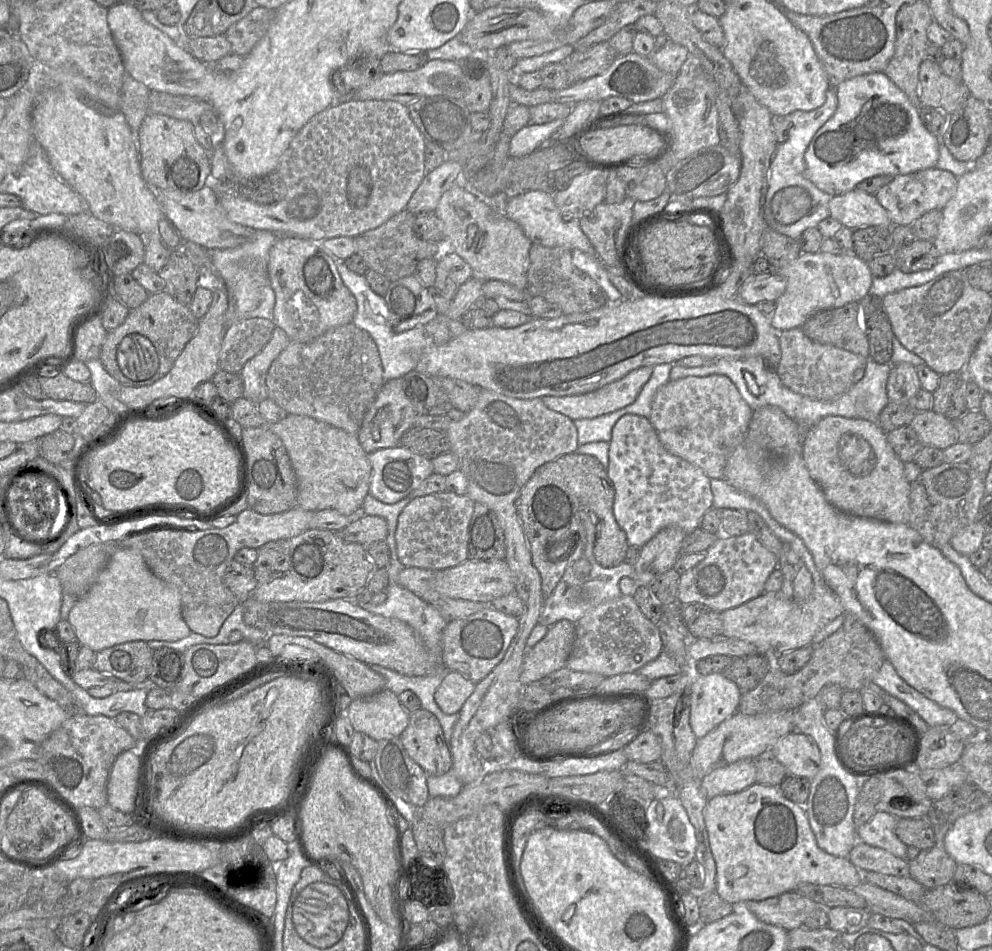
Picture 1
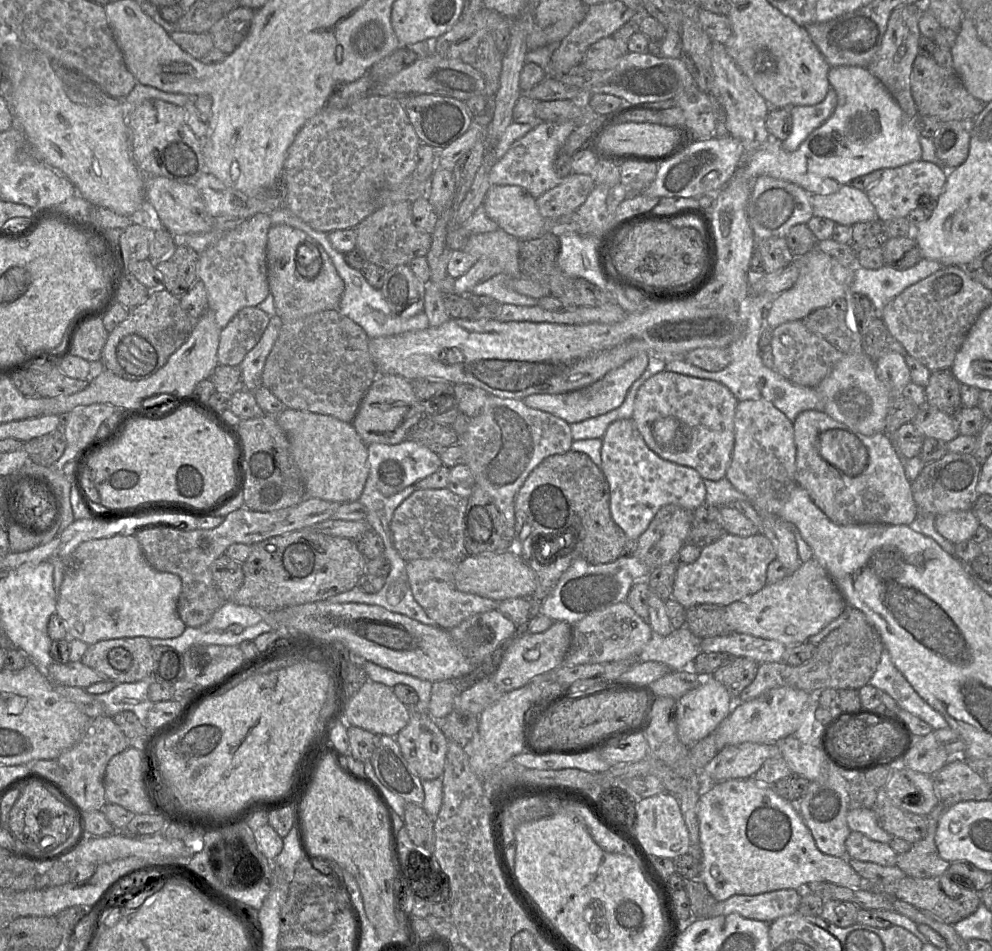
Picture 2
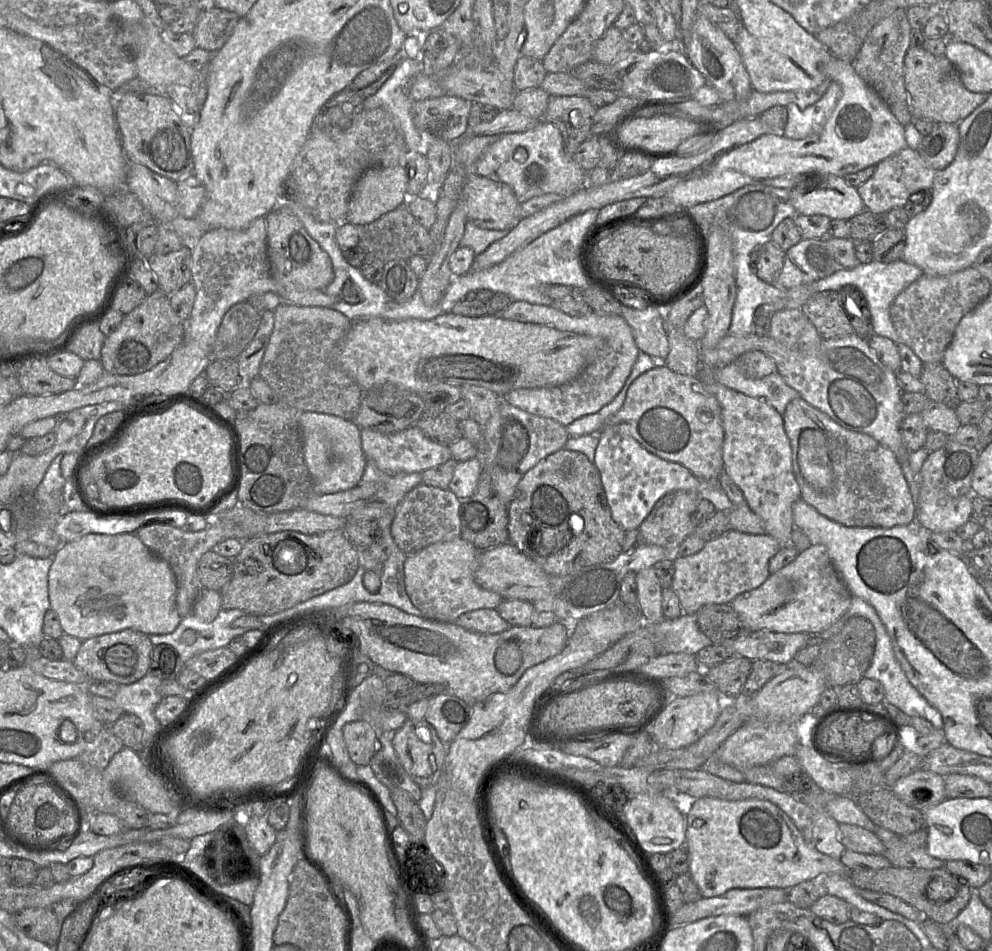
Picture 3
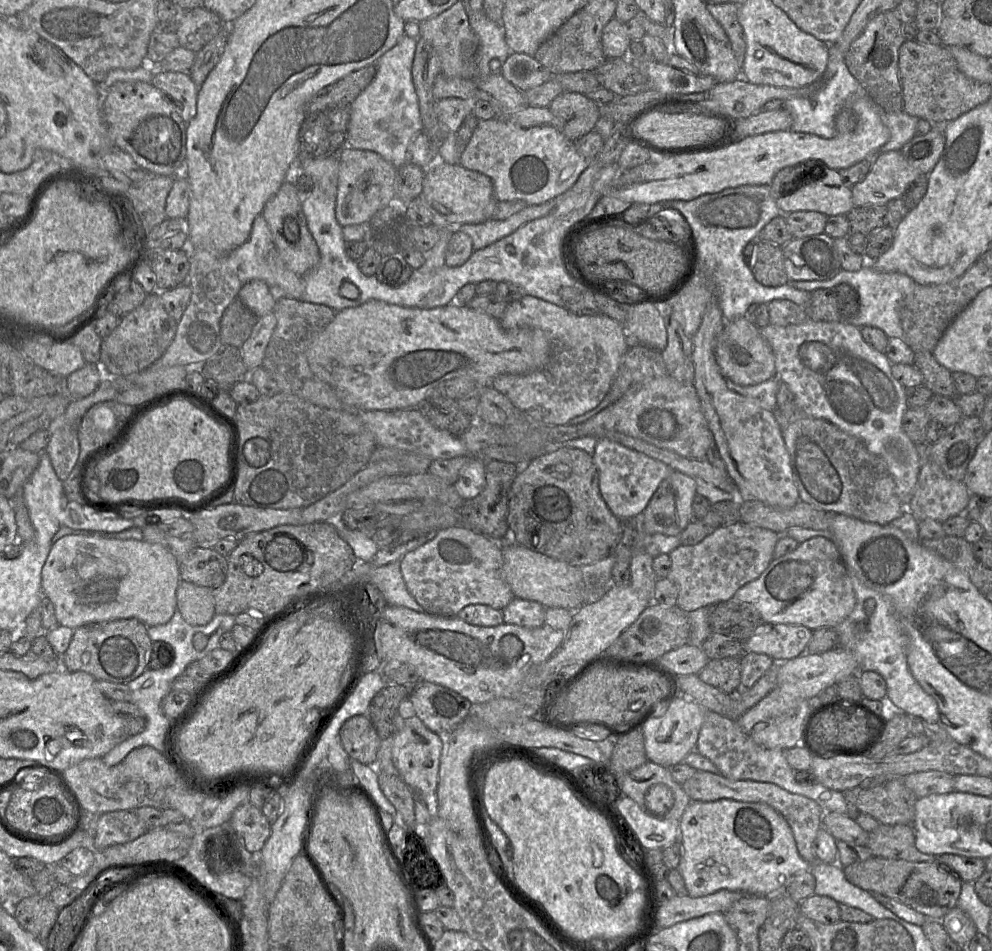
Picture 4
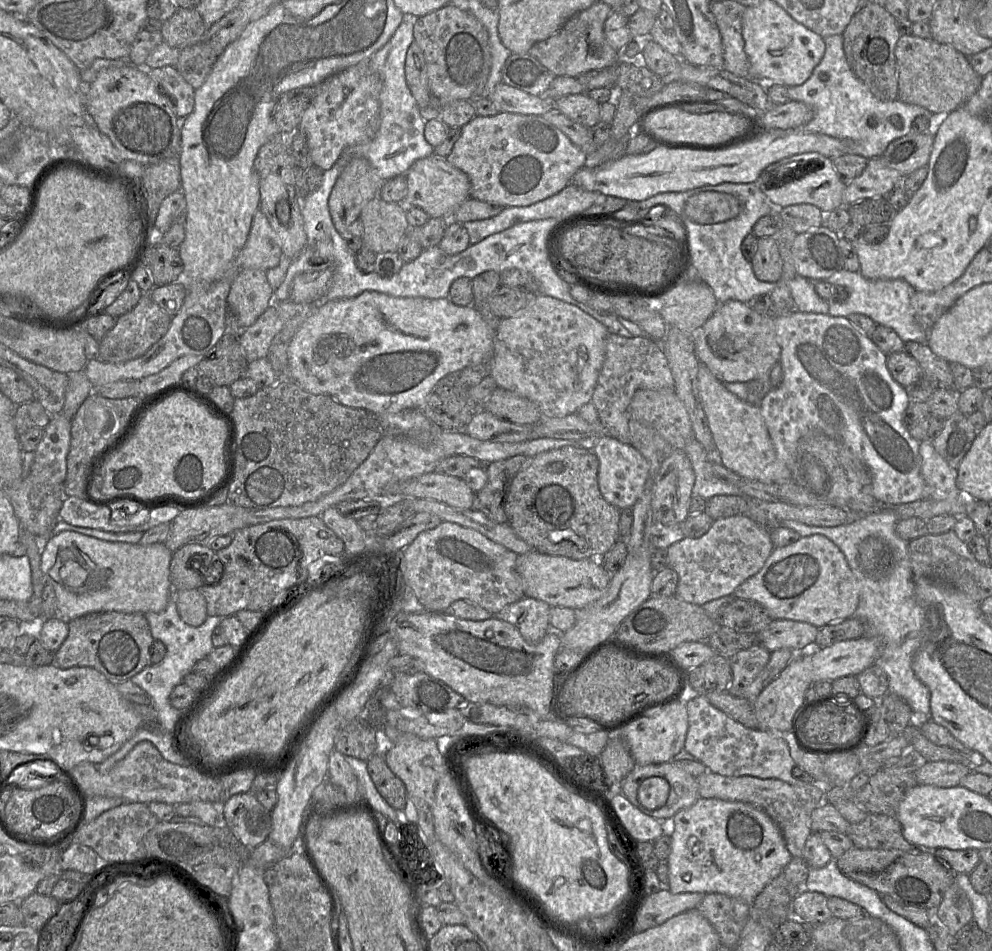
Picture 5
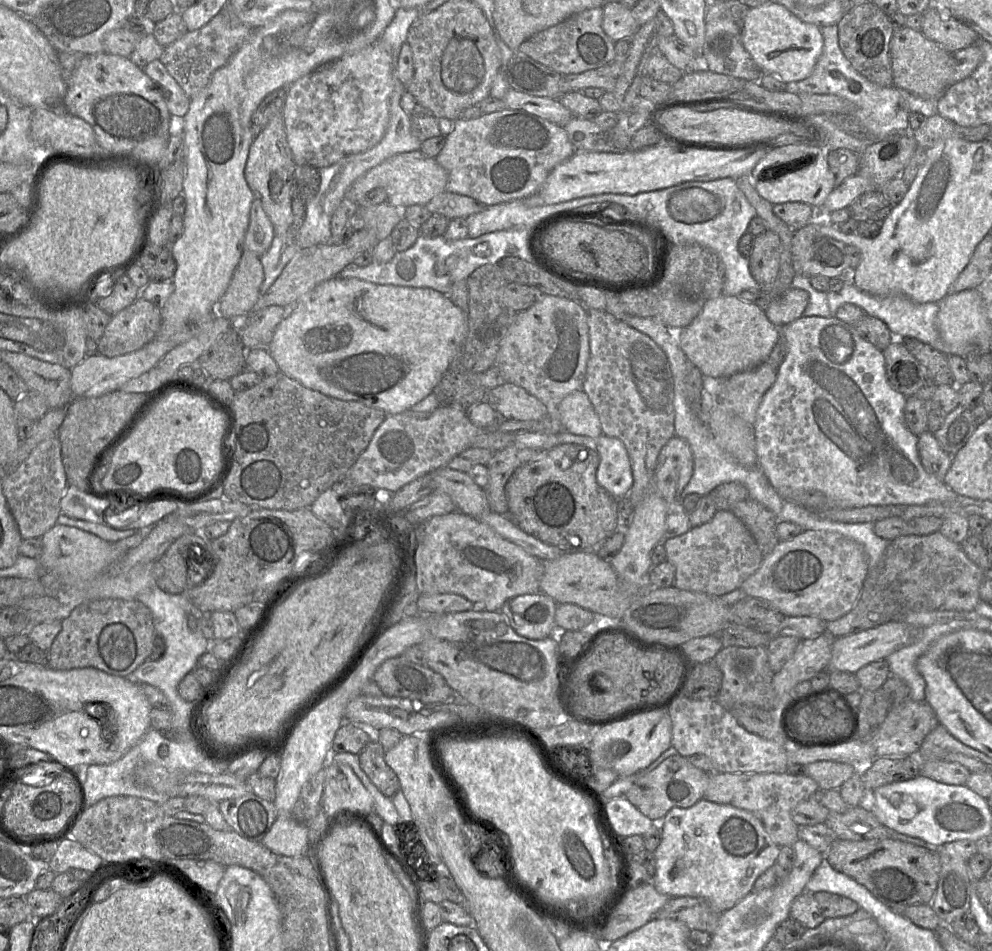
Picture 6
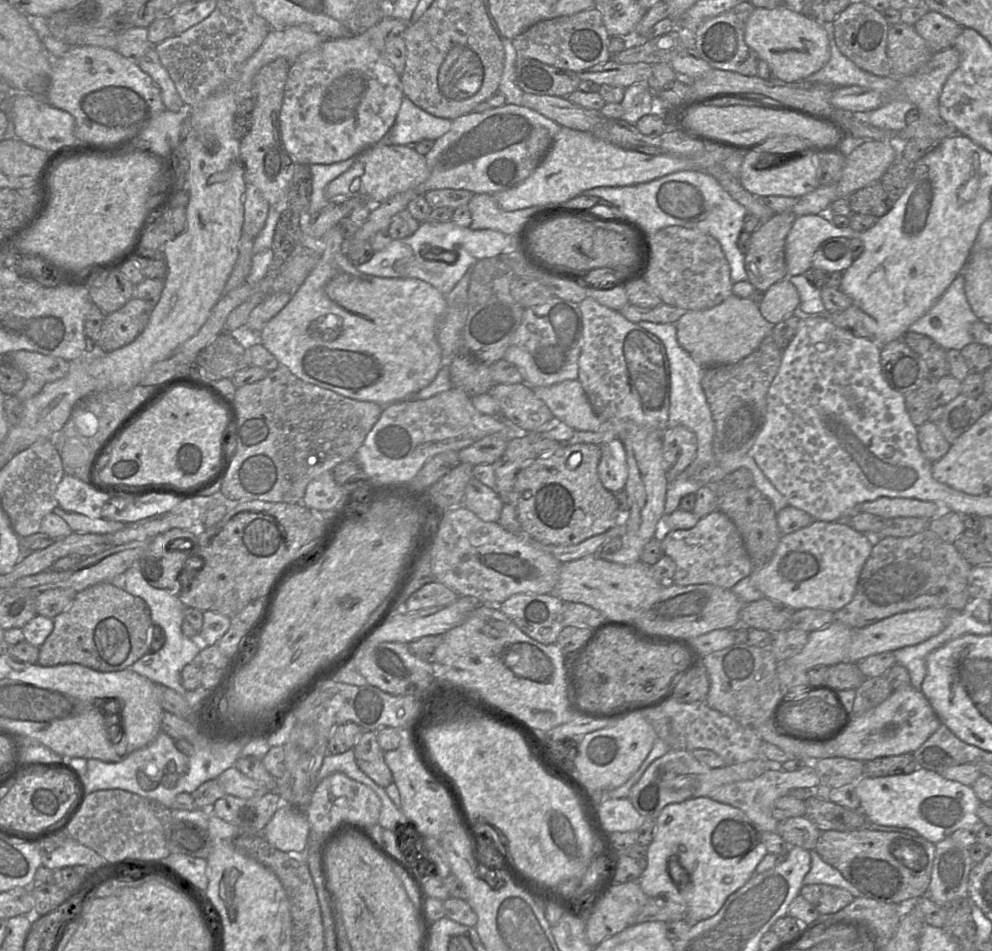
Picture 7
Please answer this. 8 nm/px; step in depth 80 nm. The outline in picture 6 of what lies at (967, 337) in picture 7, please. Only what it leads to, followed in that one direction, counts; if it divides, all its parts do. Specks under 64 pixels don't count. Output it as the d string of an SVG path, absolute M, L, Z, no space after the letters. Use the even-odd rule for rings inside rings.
M850 272L843 275L843 277L842 288L838 292L827 293L828 306L832 317L843 304L853 304L861 308L865 314L883 321L897 339L916 338L946 355L950 354L950 348L942 340L937 328L940 301L920 304L902 295L874 296L859 289L851 281Z

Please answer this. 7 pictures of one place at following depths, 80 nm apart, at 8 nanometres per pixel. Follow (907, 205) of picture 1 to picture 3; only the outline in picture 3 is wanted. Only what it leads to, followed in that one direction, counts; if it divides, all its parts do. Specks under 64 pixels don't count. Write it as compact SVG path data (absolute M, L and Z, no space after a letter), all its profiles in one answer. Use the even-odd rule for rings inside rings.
M904 148L879 162L874 174L857 187L857 191L868 210L885 214L895 207L904 207L912 194L925 189L932 190L936 173L916 150Z

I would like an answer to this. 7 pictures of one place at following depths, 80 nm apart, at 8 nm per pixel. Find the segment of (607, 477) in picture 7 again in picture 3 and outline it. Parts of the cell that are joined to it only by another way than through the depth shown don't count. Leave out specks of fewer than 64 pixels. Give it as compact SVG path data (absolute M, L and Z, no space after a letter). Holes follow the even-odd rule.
M614 427L599 432L594 465L597 467L613 520L625 531L639 529L655 504L674 491L698 492L701 485L689 469L679 463L664 460L642 447L635 439Z

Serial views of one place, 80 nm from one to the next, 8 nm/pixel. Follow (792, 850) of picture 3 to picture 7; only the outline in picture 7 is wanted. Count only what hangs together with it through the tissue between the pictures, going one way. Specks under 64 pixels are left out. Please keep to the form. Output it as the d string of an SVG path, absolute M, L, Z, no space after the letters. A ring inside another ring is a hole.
M698 797L665 806L657 818L656 834L647 847L647 867L638 884L649 897L668 898L688 909L686 923L696 924L714 916L727 898L744 886L768 853L761 841L761 830L741 810Z

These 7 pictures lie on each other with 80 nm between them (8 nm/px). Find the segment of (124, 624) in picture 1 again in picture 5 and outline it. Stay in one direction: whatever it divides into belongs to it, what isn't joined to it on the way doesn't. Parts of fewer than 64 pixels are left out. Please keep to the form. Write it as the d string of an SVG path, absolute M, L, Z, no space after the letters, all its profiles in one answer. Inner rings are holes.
M62 531L47 541L41 569L56 595L57 616L66 623L96 612L160 613L171 597L172 553L164 543L150 545L103 541Z

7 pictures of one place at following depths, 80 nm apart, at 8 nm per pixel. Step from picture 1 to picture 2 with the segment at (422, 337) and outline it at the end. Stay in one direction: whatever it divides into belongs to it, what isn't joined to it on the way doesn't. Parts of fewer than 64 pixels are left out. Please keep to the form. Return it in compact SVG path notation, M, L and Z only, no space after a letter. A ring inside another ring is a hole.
M283 206L273 210L269 213L269 215L272 225L295 226L297 229L302 230L311 236L312 239L321 245L332 260L332 263L343 280L345 286L345 290L340 300L340 303L343 303L343 305L339 305L337 310L340 314L346 316L359 325L370 339L383 336L399 335L409 331L424 330L429 327L428 316L424 311L408 319L402 319L399 316L392 314L382 292L373 288L367 282L361 271L350 267L346 263L344 254L340 253L332 246L327 233L314 230L307 223L302 221L299 217Z

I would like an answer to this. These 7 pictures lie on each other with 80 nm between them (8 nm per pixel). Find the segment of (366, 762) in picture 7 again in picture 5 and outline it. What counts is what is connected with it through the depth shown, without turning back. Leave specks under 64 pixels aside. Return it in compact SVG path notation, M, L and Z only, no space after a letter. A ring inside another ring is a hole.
M382 752L375 753L368 761L369 775L386 802L397 811L404 811L408 793L404 783L387 765Z

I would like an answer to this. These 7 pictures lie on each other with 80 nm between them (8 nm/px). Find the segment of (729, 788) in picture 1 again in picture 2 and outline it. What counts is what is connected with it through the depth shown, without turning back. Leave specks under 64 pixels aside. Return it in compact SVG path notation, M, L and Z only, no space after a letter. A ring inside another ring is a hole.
M743 743L726 746L701 770L705 781L749 779L769 759L780 757L778 744Z

